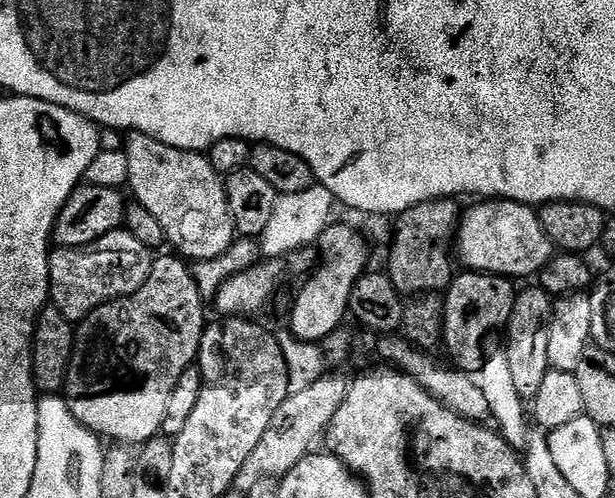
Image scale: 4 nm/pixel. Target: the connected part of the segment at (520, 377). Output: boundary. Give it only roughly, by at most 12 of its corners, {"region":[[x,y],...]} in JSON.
{"region":[[532,286],[515,297],[505,351],[517,394],[534,401],[551,368],[555,300]]}

